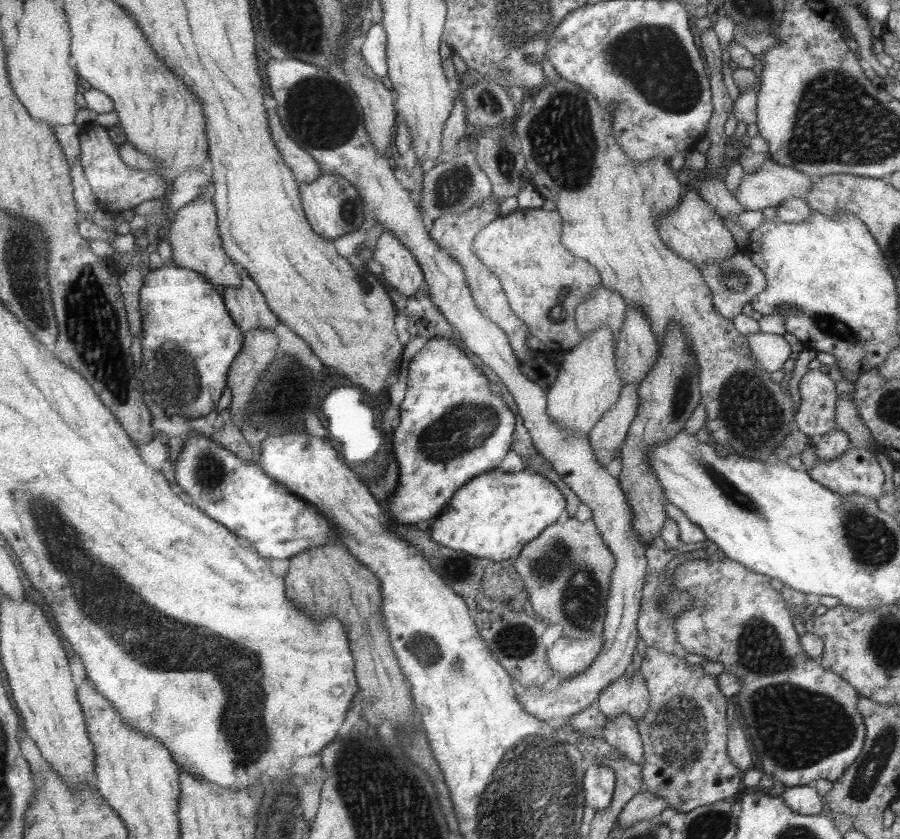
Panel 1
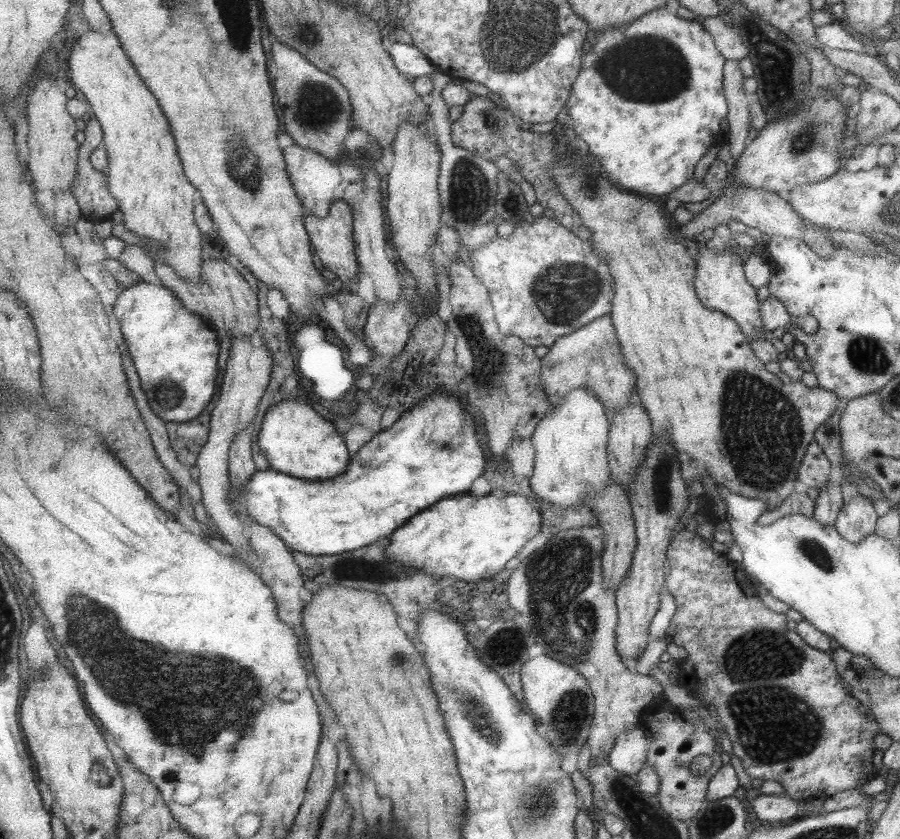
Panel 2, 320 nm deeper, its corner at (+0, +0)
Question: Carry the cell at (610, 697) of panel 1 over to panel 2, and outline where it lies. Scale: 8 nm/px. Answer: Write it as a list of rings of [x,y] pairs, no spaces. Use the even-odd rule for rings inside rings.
[[[636,725],[620,732],[607,756],[609,766],[633,781],[647,764],[649,743],[643,729]]]

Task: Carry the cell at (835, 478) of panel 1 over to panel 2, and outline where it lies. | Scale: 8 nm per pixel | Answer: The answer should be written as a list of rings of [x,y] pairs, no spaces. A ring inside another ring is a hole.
[[[861,494],[843,503],[834,522],[834,530],[845,540],[857,544],[873,534],[877,514],[873,511],[870,499]]]

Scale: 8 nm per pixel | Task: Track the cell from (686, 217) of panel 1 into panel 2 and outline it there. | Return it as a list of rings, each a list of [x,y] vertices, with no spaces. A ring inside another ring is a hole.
[[[696,247],[698,251],[695,291],[701,305],[711,311],[717,311],[736,322],[741,332],[751,341],[766,341],[764,322],[759,316],[759,302],[753,288],[742,271],[743,261],[728,250],[709,250],[707,247]]]

